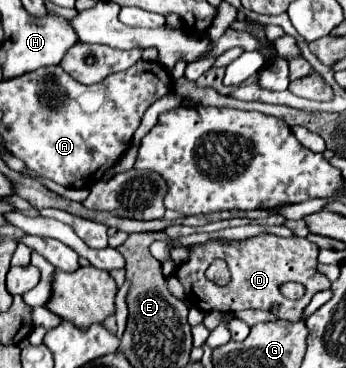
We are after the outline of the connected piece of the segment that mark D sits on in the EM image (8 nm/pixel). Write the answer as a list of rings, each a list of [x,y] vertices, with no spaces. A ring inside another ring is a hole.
[[[258,235],[252,239],[252,253],[242,253],[238,243],[226,241],[208,241],[204,245],[194,245],[190,247],[190,259],[176,269],[176,277],[184,287],[188,303],[204,313],[236,313],[242,309],[264,309],[272,311],[278,319],[284,321],[300,321],[310,299],[318,291],[330,289],[330,281],[318,271],[318,247],[302,237],[282,239],[276,235]],[[214,259],[224,259],[232,273],[232,281],[226,287],[208,281],[204,275],[204,271]],[[288,281],[304,285],[306,293],[302,299],[290,301],[288,297],[280,295],[280,285]]]

